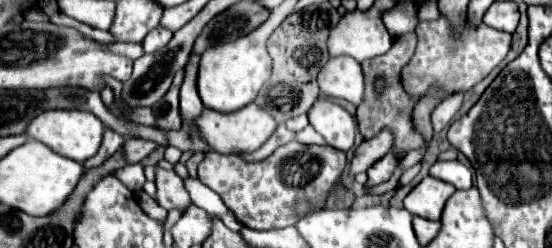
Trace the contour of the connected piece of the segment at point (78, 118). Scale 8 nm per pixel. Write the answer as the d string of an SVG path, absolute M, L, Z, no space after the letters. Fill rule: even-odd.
M50 110L50 112L38 114L28 124L26 134L32 140L44 142L46 146L50 146L60 156L72 158L76 162L84 162L98 152L100 142L102 142L102 134L104 134L104 124L94 114L84 112L84 110Z

